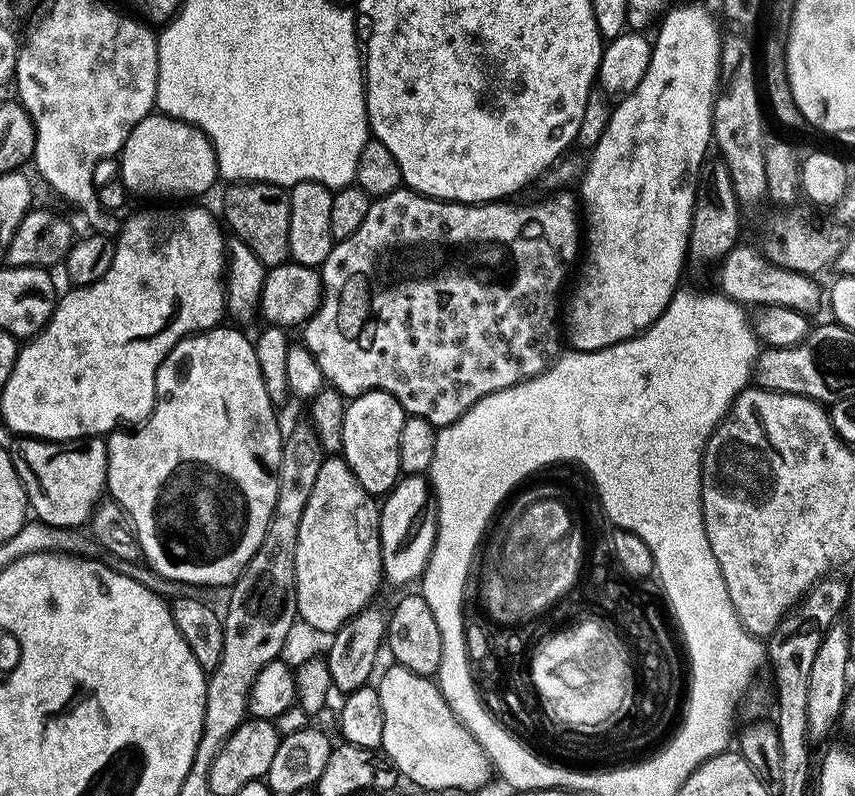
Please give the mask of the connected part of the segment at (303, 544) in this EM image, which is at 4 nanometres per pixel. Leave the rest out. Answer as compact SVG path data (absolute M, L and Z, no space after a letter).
M343 455L321 459L314 490L306 502L298 530L296 547L296 610L299 619L315 630L335 634L351 616L357 616L369 607L376 587L382 584L382 554L380 553L380 504L354 478Z

